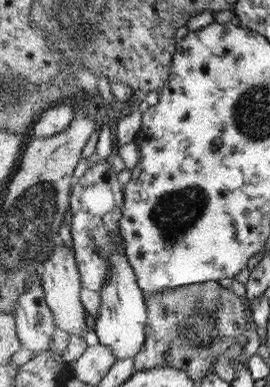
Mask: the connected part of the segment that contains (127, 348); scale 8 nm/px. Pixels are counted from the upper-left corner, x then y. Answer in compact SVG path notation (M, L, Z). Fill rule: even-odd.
M122 230L113 234L117 240L117 248L110 259L111 278L103 292L103 307L97 319L95 331L100 342L113 348L119 360L137 356L147 343L147 329L151 316L145 290L139 284L137 272L130 263L129 249Z

